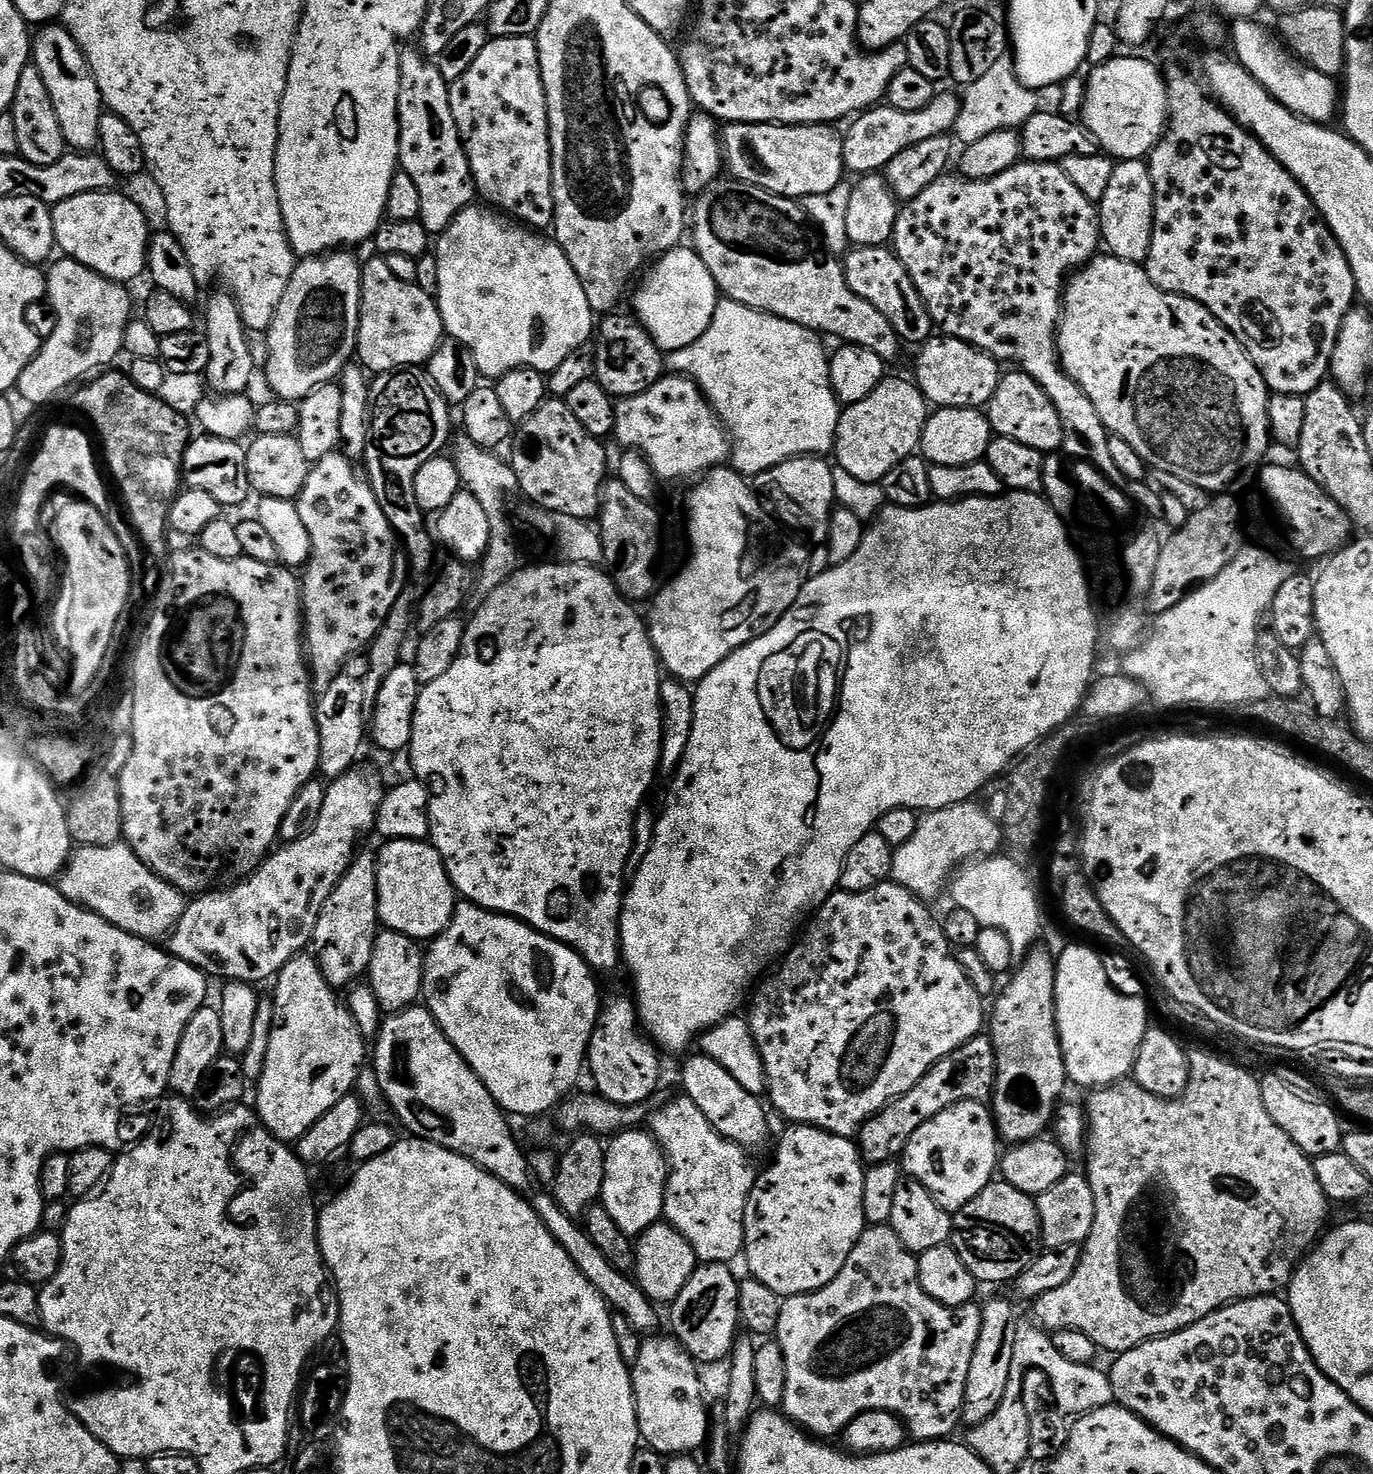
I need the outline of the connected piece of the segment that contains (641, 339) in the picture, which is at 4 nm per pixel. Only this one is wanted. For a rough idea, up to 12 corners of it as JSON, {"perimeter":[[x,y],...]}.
{"perimeter":[[635,315],[594,328],[595,380],[613,398],[648,392],[666,353]]}

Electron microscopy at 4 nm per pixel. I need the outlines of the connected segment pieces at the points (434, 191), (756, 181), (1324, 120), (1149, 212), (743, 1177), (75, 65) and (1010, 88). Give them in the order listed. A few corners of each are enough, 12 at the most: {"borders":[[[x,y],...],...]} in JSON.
{"borders":[[[400,54],[399,167],[429,234],[477,199],[449,84]],[[724,124],[727,175],[797,202],[846,176],[827,124]],[[1259,19],[1230,28],[1235,59],[1296,116],[1325,126],[1337,77],[1299,60]],[[1144,160],[1119,161],[1098,207],[1103,247],[1143,265],[1154,182]],[[683,1094],[655,1109],[663,1219],[697,1261],[744,1251],[758,1172]],[[44,26],[31,59],[65,145],[92,152],[106,111],[67,28]],[[998,58],[963,89],[955,139],[973,144],[1020,129],[1041,111],[1018,78]]]}

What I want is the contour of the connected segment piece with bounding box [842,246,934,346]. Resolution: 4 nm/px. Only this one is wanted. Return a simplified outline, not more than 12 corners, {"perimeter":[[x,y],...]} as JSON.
{"perimeter":[[853,247],[844,277],[905,345],[934,325],[891,247]]}

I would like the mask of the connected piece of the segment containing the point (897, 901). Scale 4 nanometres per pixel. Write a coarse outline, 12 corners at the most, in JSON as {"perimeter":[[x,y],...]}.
{"perimeter":[[837,890],[746,1012],[767,1099],[855,1137],[985,1031],[941,921]]}

